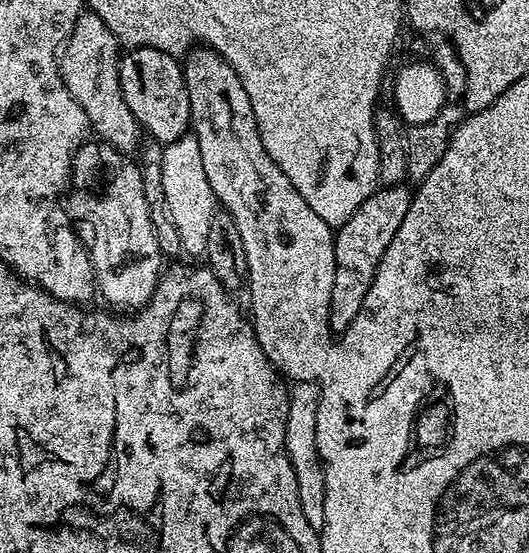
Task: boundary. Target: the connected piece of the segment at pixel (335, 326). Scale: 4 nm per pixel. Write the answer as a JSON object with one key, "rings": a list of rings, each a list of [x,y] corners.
{"rings":[[[378,186],[359,209],[355,209],[352,217],[336,228],[333,244],[335,245],[335,285],[331,285],[331,305],[329,306],[330,332],[345,331],[359,317],[363,309],[363,301],[367,297],[367,289],[371,289],[371,281],[375,281],[375,273],[379,269],[379,261],[383,261],[383,253],[387,253],[387,245],[391,245],[391,237],[399,233],[399,225],[403,225],[403,217],[407,217],[407,209],[411,205],[413,195],[408,186]]]}

